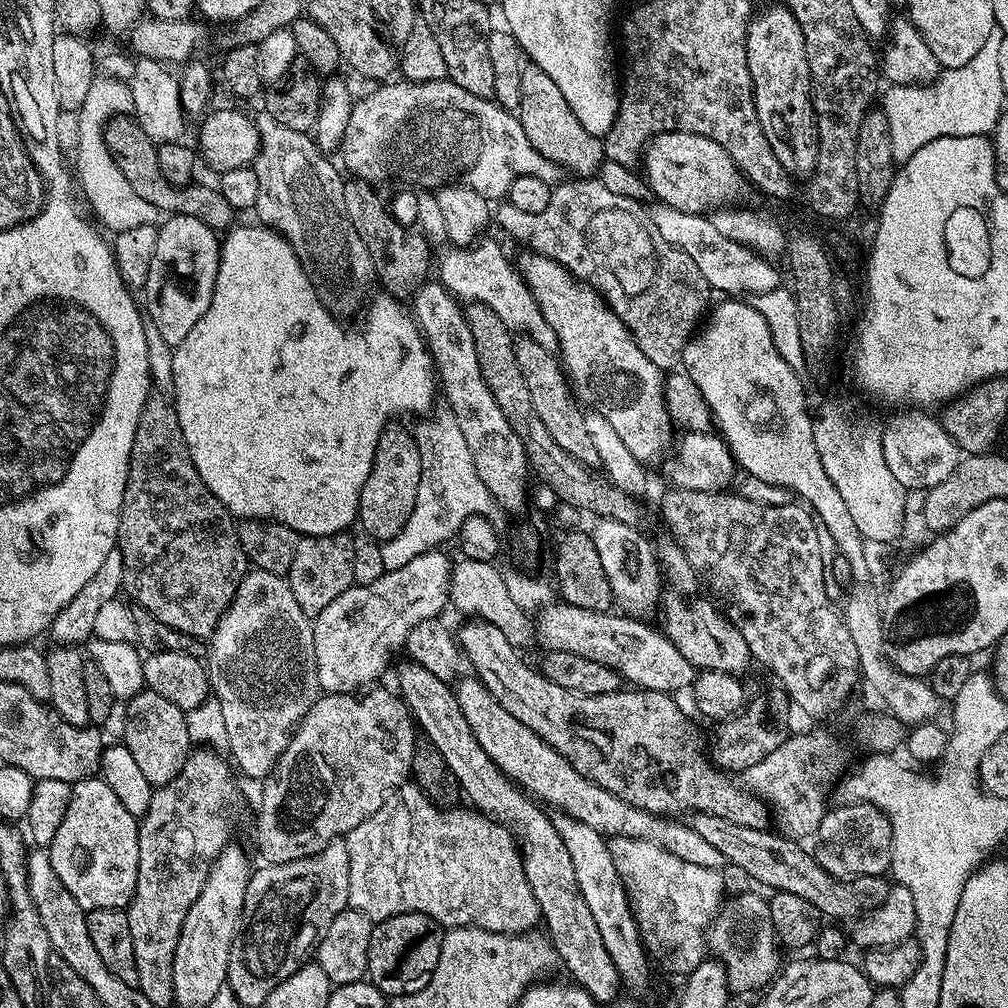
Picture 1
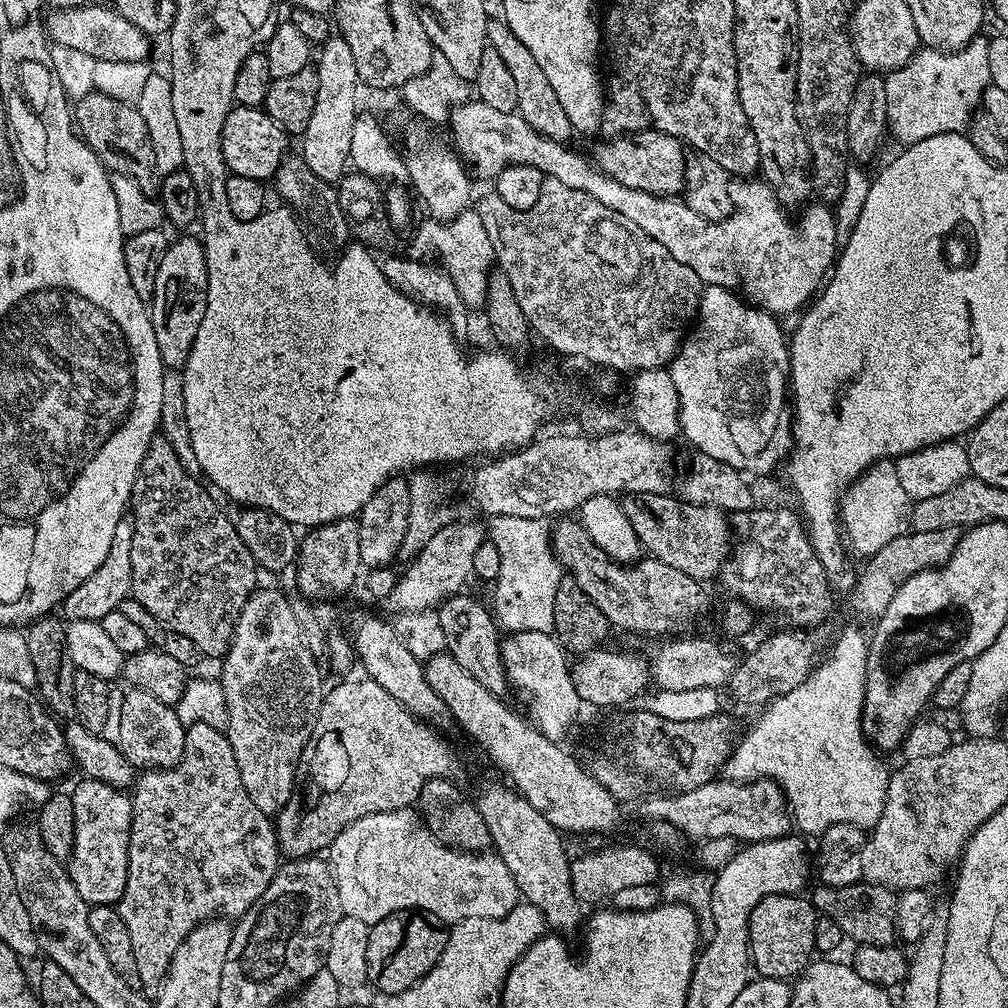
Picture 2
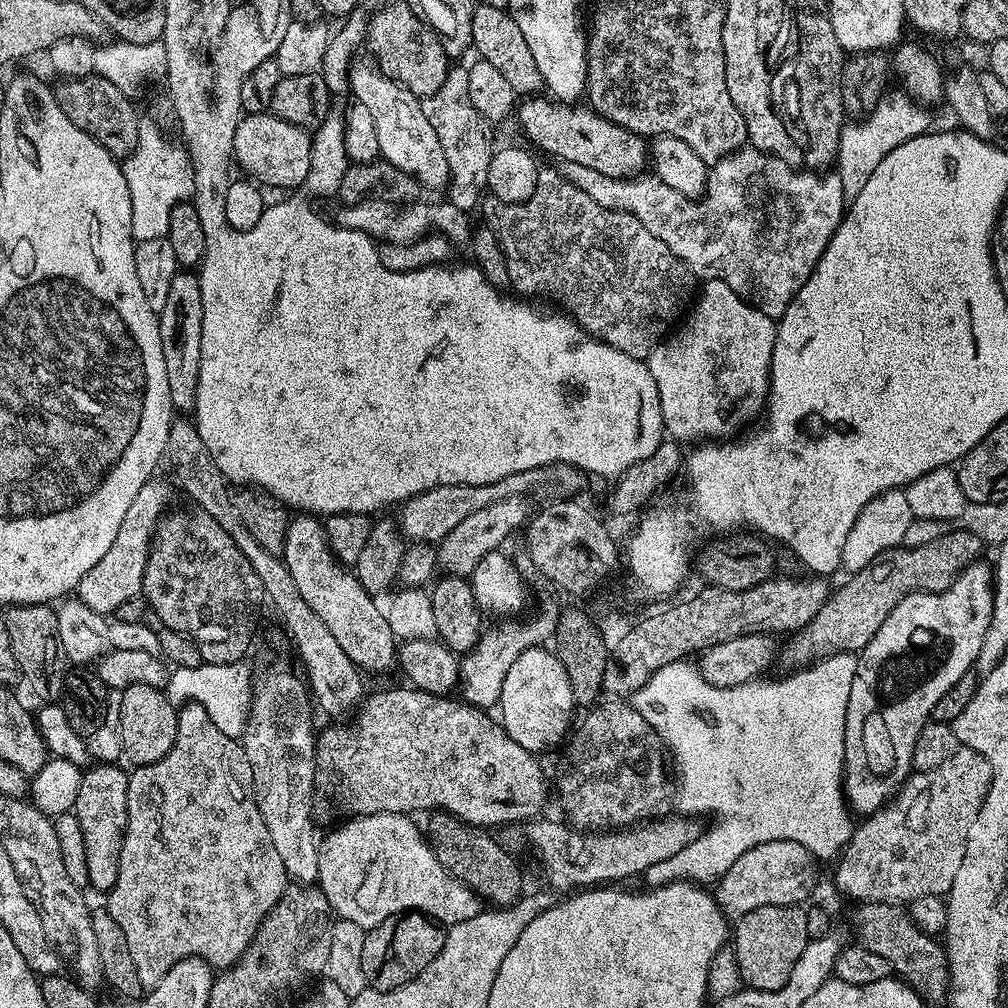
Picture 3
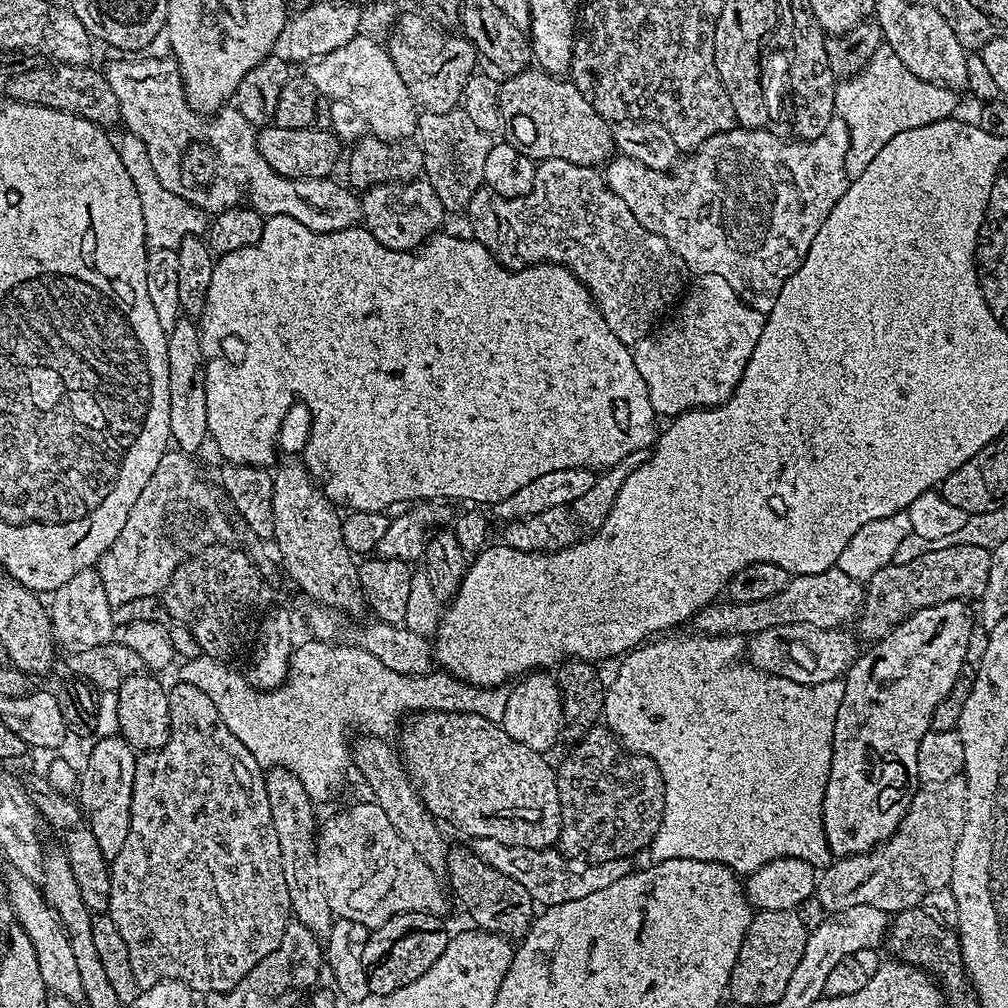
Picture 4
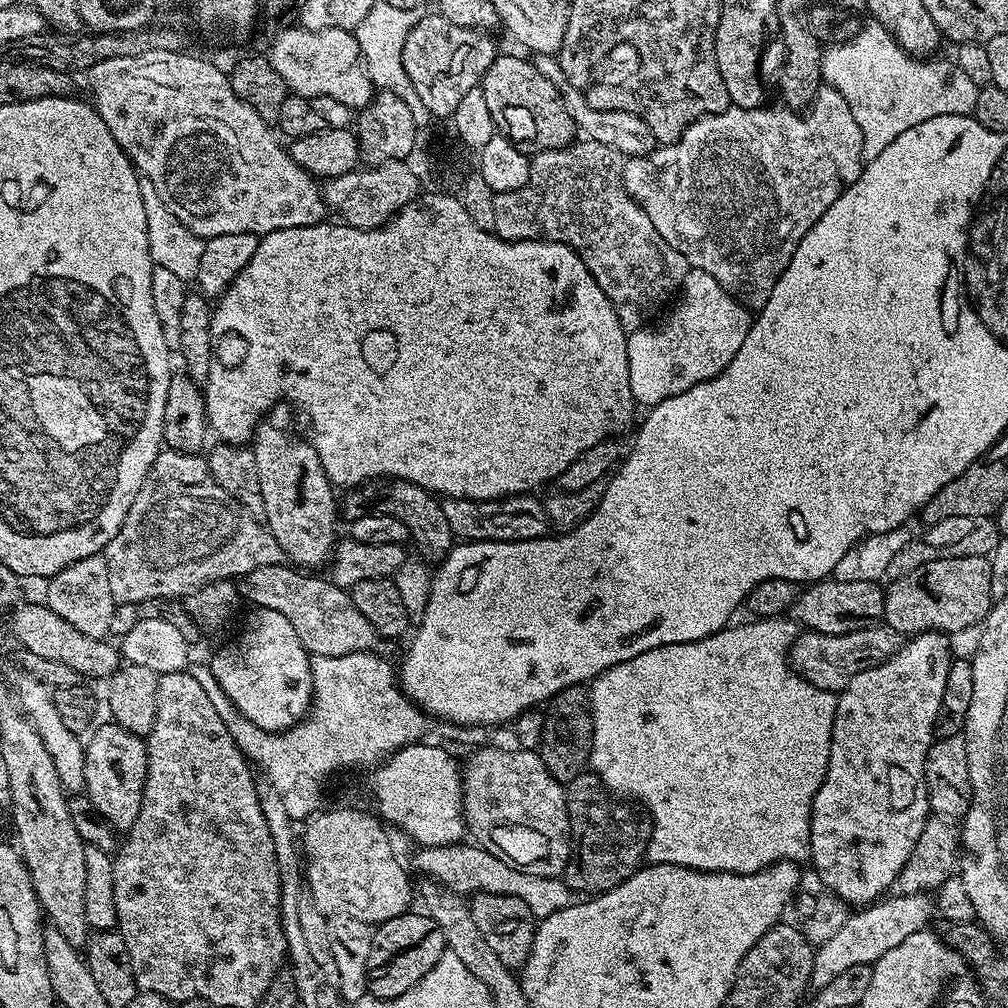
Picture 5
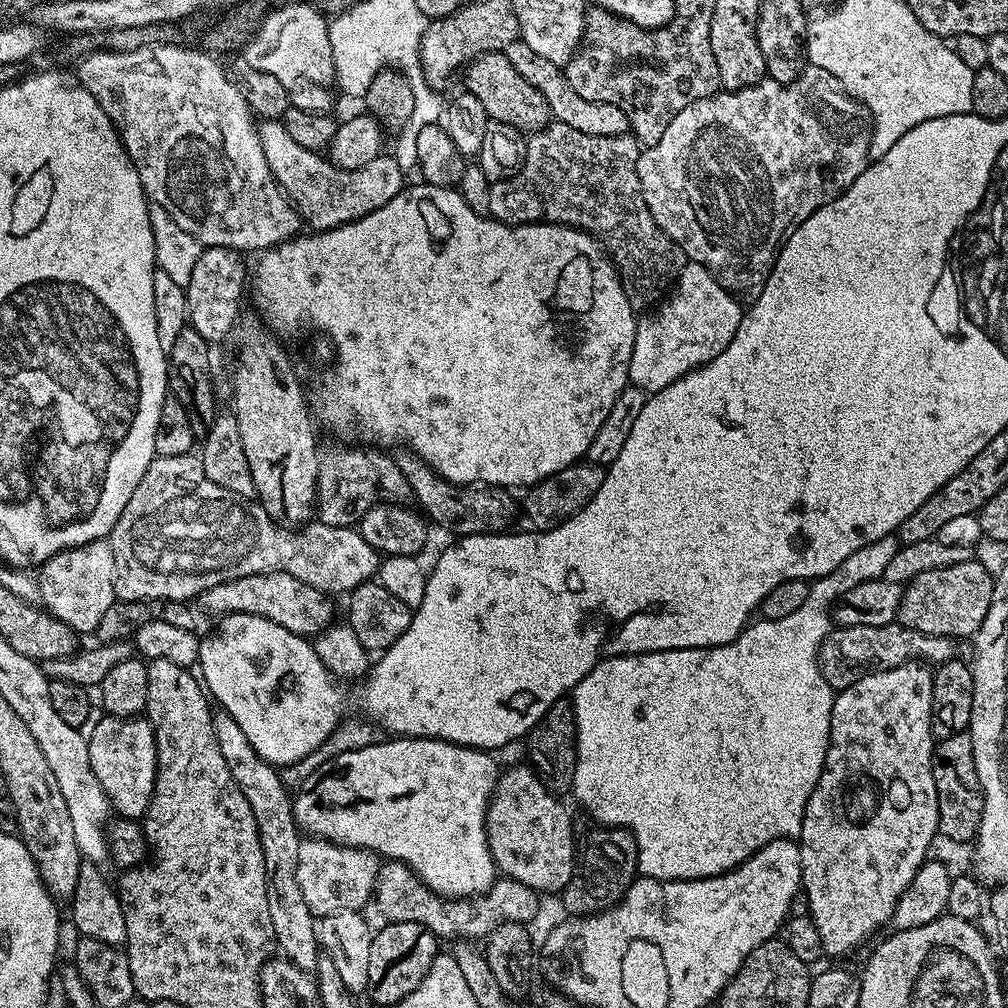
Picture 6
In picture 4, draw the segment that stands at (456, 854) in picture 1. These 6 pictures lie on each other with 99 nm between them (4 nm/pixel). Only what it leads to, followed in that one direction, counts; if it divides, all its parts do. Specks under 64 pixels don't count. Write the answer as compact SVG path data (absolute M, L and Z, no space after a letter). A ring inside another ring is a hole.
M375 802L367 803L352 804L349 808L334 813L318 828L316 838L318 874L322 878L326 902L330 902L333 917L350 922L362 922L362 926L370 930L378 929L390 918L407 912L425 912L431 916L443 917L450 896L442 880L440 885L440 880L436 877L439 875L433 868L426 866L426 862L422 862L422 858L412 846L401 838L398 830L390 826L386 810L382 810Z

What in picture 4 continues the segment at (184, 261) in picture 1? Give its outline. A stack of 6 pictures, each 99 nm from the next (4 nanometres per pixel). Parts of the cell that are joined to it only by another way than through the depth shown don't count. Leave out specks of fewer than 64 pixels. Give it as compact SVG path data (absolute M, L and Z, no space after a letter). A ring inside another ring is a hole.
M181 318L176 321L174 330L167 332L166 362L170 374L170 440L179 451L196 454L209 439L206 422L206 370L204 369L204 351L200 345L199 327L191 319Z

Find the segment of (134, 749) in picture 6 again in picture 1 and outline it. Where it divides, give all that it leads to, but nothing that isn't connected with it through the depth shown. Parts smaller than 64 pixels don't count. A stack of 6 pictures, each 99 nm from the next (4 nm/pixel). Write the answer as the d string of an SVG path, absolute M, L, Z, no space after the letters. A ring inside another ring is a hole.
M102 778L81 780L79 784L73 784L70 806L66 806L66 814L68 816L62 818L62 826L58 826L58 834L54 834L54 842L47 845L46 848L50 858L50 866L54 866L54 874L58 874L58 878L62 878L62 886L66 886L66 890L70 890L74 902L78 902L78 906L82 906L85 913L102 910L103 908L127 909L128 903L132 901L132 895L136 892L136 879L138 878L138 834L140 833L140 825L137 817L132 816L130 810L126 810L126 806L122 806L122 802L118 802L114 790L110 790L110 786L106 786L106 782Z

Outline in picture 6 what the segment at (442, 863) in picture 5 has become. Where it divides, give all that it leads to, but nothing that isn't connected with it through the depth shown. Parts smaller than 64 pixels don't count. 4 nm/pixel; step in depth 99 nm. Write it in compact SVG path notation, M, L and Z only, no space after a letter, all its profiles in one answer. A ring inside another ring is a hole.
M397 860L381 863L376 876L374 904L387 921L418 922L426 926L437 939L454 938L453 940L480 940L504 923L524 924L532 920L539 910L537 893L517 880L502 876L494 880L491 887L481 897L461 897L457 901L443 900L429 890L413 874L412 869Z

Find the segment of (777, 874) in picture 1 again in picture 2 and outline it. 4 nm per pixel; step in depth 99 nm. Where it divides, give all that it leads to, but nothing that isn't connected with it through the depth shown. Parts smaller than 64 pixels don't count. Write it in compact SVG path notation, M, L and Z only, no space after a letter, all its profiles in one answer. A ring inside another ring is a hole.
M857 882L841 888L816 886L816 889L810 893L810 899L819 915L838 922L845 937L849 941L853 940L853 945L892 946L897 943L896 902L898 896L893 889L867 882Z

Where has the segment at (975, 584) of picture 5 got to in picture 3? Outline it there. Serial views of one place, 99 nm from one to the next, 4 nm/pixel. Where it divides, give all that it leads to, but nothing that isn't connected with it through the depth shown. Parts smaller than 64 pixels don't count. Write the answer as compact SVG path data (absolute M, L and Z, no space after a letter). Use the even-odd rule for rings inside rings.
M959 526L953 528L953 532L952 529L946 530L941 536L934 538L934 542L926 542L926 546L914 546L913 548L901 546L886 550L882 554L878 554L878 558L874 558L874 562L870 566L851 573L847 577L848 581L837 592L835 589L829 595L822 610L818 610L818 614L814 614L810 623L801 628L799 632L789 635L785 639L788 640L785 644L783 641L778 652L779 667L784 667L784 670L799 670L815 664L816 661L832 655L833 652L858 654L870 642L870 638L874 638L874 634L878 634L878 626L882 626L882 622L886 622L886 618L890 618L890 610L894 610L894 606L898 606L898 602L902 602L902 598L906 598L911 592L941 592L949 588L958 578L962 569L981 559L980 548L982 549L982 542L977 536Z

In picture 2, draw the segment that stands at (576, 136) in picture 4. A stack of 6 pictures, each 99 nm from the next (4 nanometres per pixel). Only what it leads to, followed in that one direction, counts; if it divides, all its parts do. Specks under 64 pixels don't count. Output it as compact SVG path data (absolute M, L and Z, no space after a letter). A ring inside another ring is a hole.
M649 126L645 132L630 132L601 141L601 144L590 152L590 156L596 167L610 178L614 178L614 182L622 182L622 186L630 186L630 190L642 190L655 196L676 198L685 191L686 148L676 136L667 136Z

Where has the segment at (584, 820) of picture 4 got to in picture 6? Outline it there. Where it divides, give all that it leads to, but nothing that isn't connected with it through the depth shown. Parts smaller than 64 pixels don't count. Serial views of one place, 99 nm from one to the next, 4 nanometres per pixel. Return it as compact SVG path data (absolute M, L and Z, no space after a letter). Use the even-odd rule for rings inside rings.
M592 826L592 829L578 840L576 868L562 893L565 913L595 914L612 907L620 901L620 897L637 876L636 839L632 833L627 828Z

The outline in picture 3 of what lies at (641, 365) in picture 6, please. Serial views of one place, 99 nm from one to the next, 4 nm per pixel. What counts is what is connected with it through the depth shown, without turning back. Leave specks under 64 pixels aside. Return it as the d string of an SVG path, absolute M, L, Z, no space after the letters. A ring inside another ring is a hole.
M706 280L702 287L691 305L692 317L685 319L646 356L650 378L654 378L654 386L658 386L664 431L677 442L720 442L735 437L739 428L747 429L751 420L761 419L768 402L776 320L734 294L726 282Z

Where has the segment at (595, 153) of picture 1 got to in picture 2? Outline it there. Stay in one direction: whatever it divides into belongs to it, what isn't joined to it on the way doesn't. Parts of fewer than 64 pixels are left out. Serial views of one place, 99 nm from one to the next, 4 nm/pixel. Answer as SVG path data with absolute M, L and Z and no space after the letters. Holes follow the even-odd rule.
M496 18L488 25L488 43L502 57L502 62L506 62L507 69L514 77L514 86L518 89L518 106L516 111L520 117L535 131L541 132L546 138L561 142L571 141L574 136L574 129L570 126L570 118L566 118L561 104L558 102L558 94L554 94L554 89L546 79L546 73L542 66L538 66L538 58L530 54L530 49L514 35L514 30L504 23L503 19Z

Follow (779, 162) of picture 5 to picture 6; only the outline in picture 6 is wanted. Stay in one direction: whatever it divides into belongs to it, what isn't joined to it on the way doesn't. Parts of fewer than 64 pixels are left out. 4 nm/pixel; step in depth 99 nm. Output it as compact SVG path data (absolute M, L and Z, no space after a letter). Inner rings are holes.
M808 66L792 84L765 78L753 88L740 88L736 92L721 90L710 98L702 98L686 106L686 110L679 112L674 122L666 126L666 131L658 143L641 151L638 158L638 178L642 186L642 198L646 198L646 206L650 214L654 214L654 222L658 222L660 231L665 232L687 254L691 263L706 266L706 270L714 274L714 278L726 291L741 301L751 302L760 296L760 291L776 264L776 254L788 233L802 222L806 222L810 214L842 195L854 182L854 178L858 178L858 174L862 174L868 167L873 152L872 117L868 115L867 106L849 92L845 92L844 87L833 76L826 74L826 70Z

